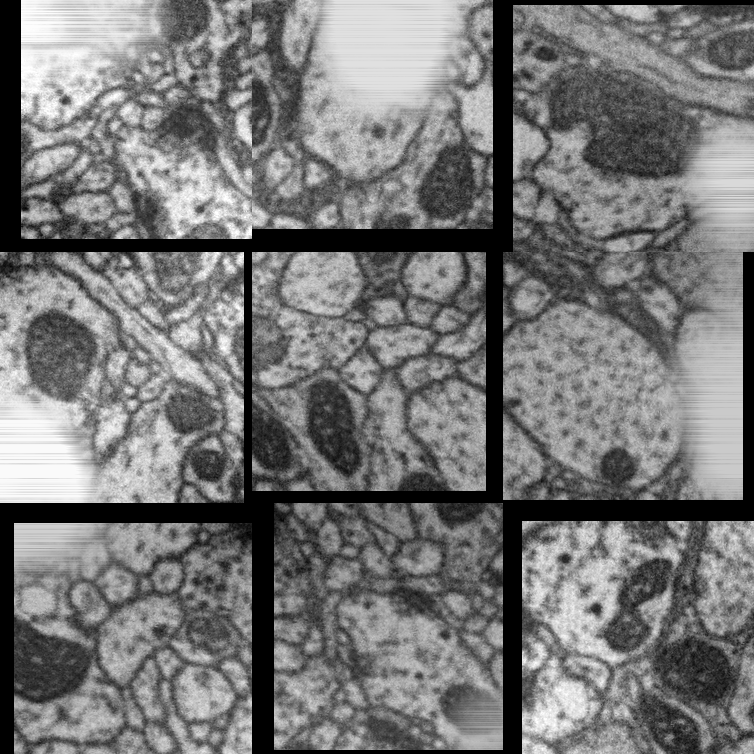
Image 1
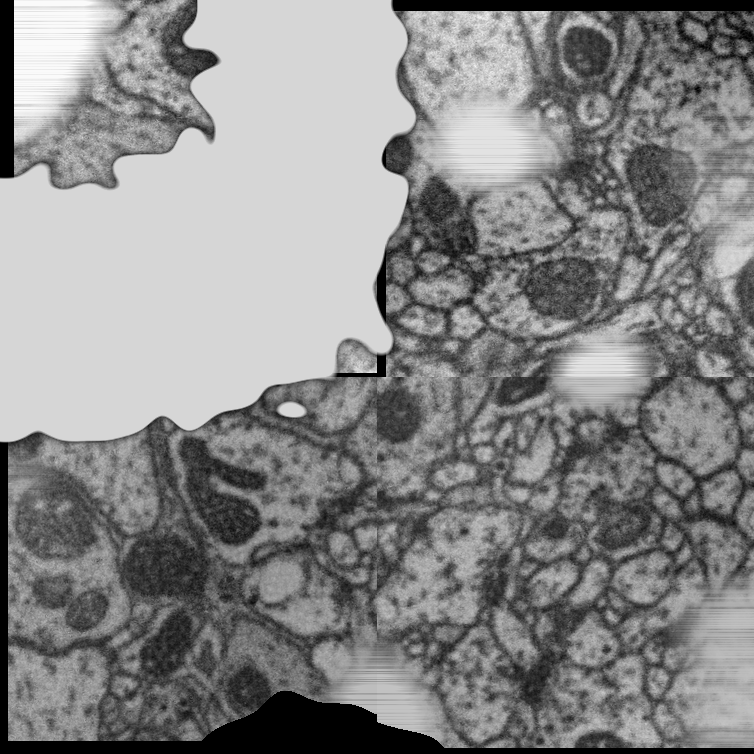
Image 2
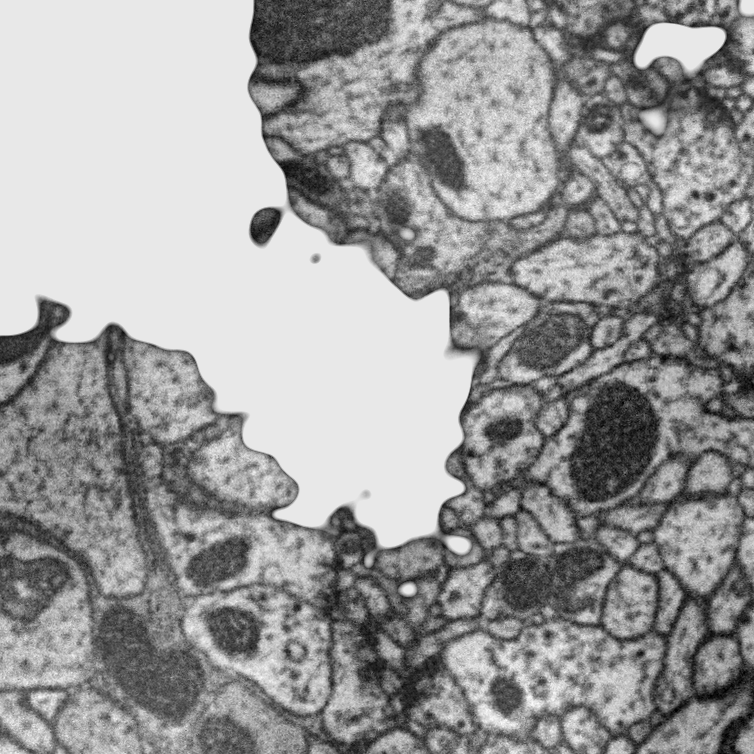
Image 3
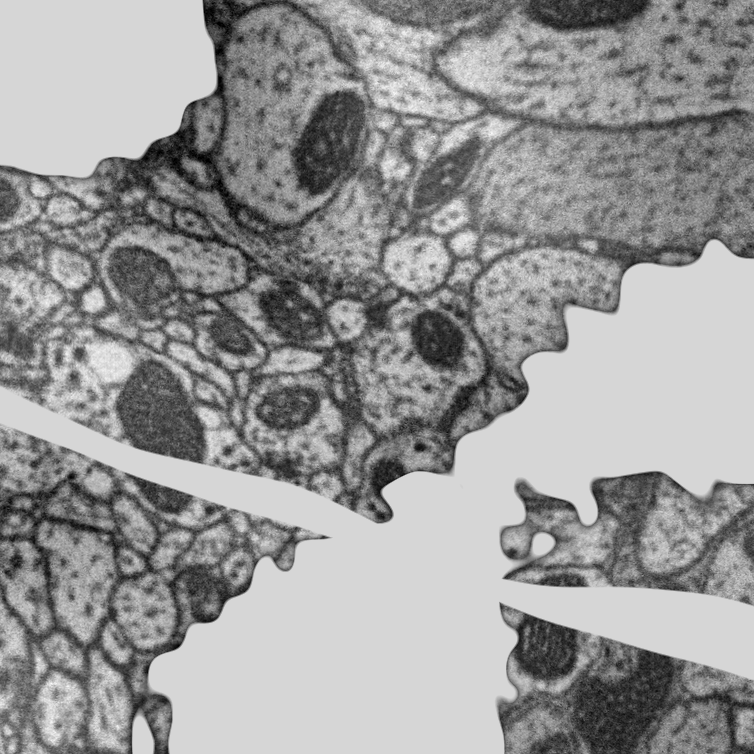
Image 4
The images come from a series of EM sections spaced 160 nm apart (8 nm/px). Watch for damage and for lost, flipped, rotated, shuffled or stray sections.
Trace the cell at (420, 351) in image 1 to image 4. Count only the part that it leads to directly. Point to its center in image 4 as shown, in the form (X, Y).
(281, 312)

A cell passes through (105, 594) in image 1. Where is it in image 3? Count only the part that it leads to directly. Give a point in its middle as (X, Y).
(674, 688)

